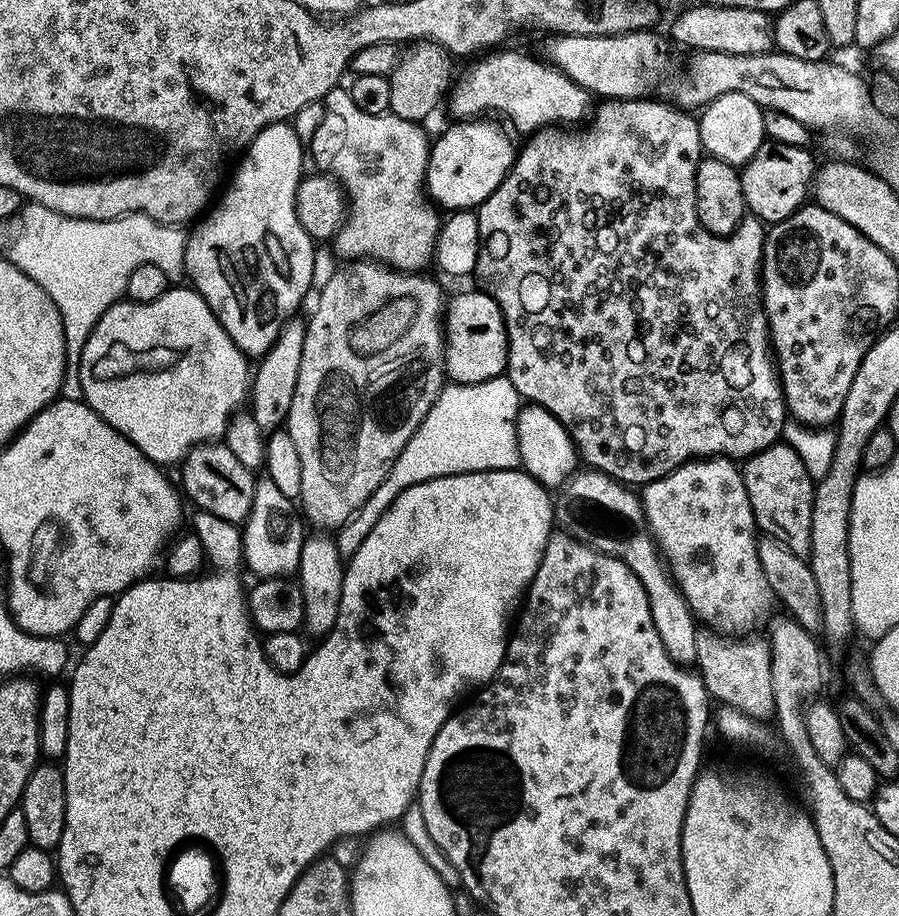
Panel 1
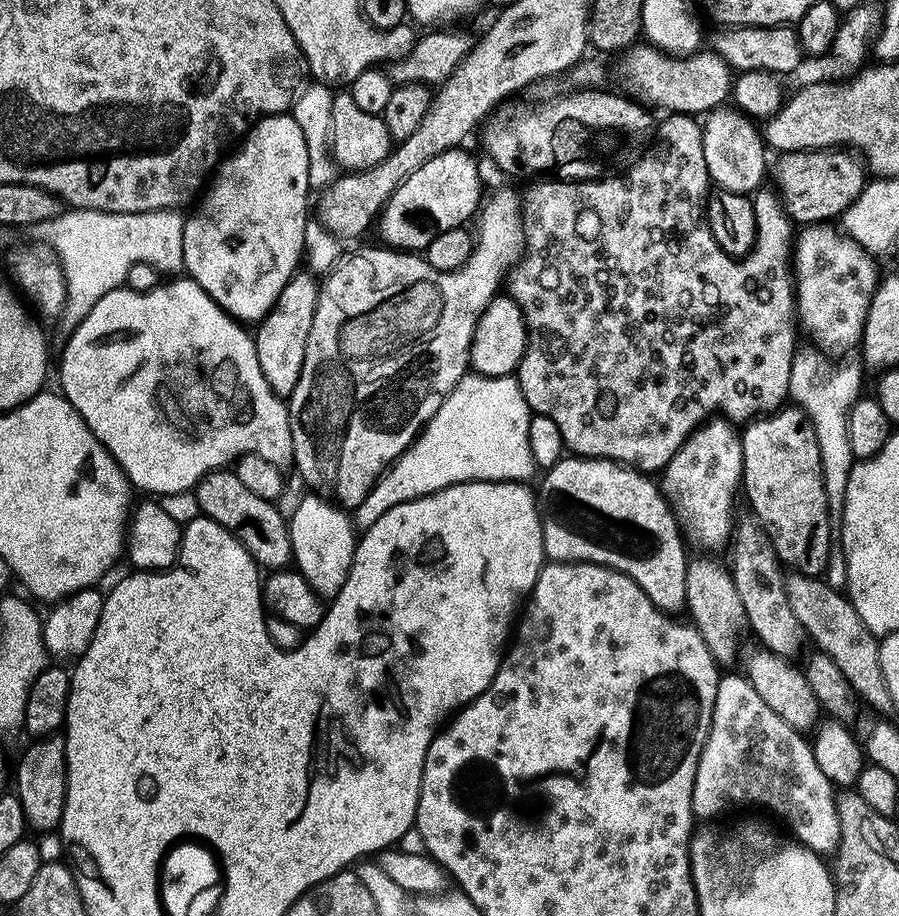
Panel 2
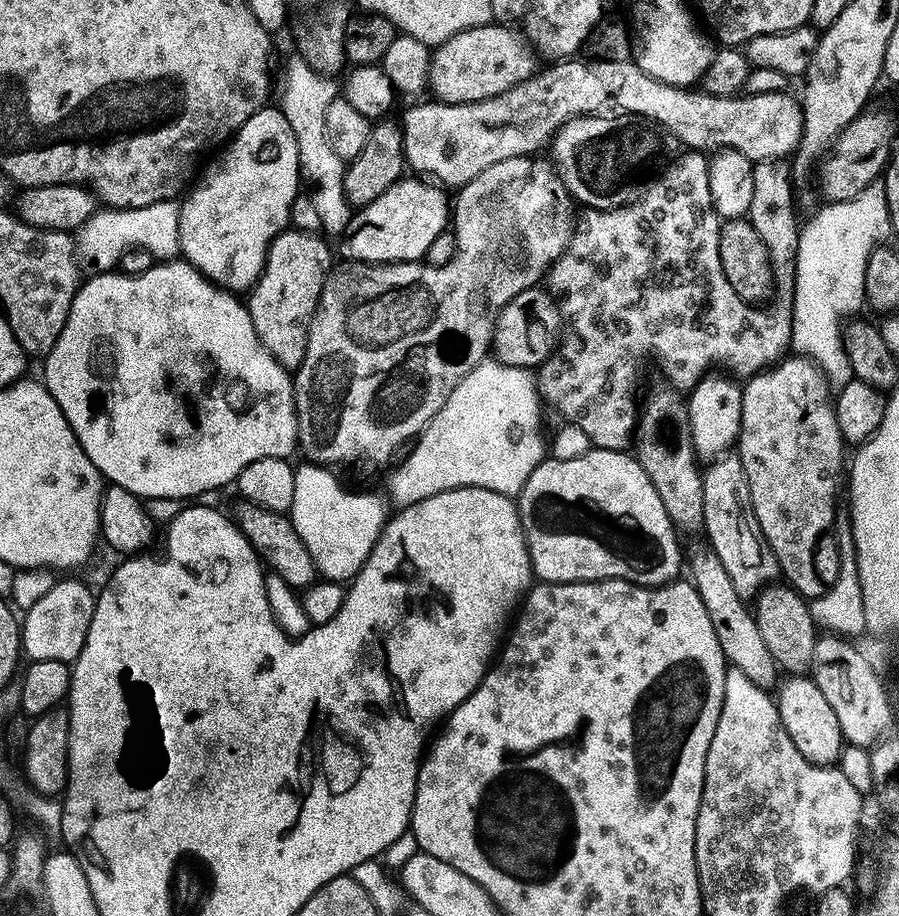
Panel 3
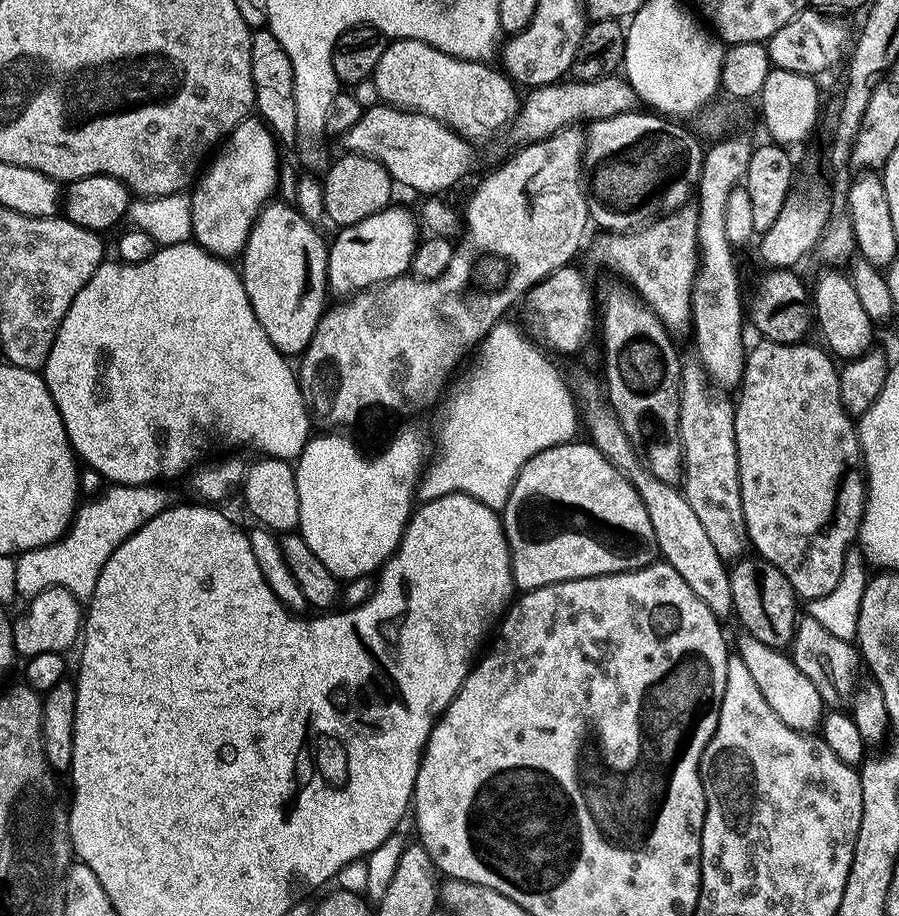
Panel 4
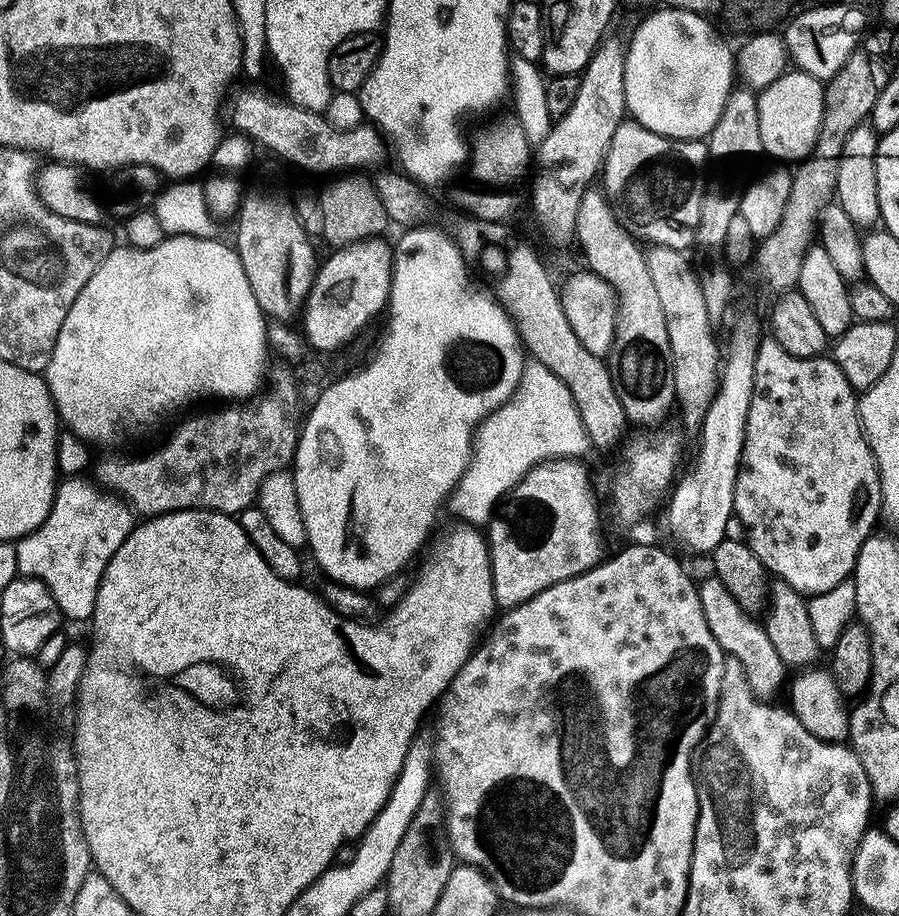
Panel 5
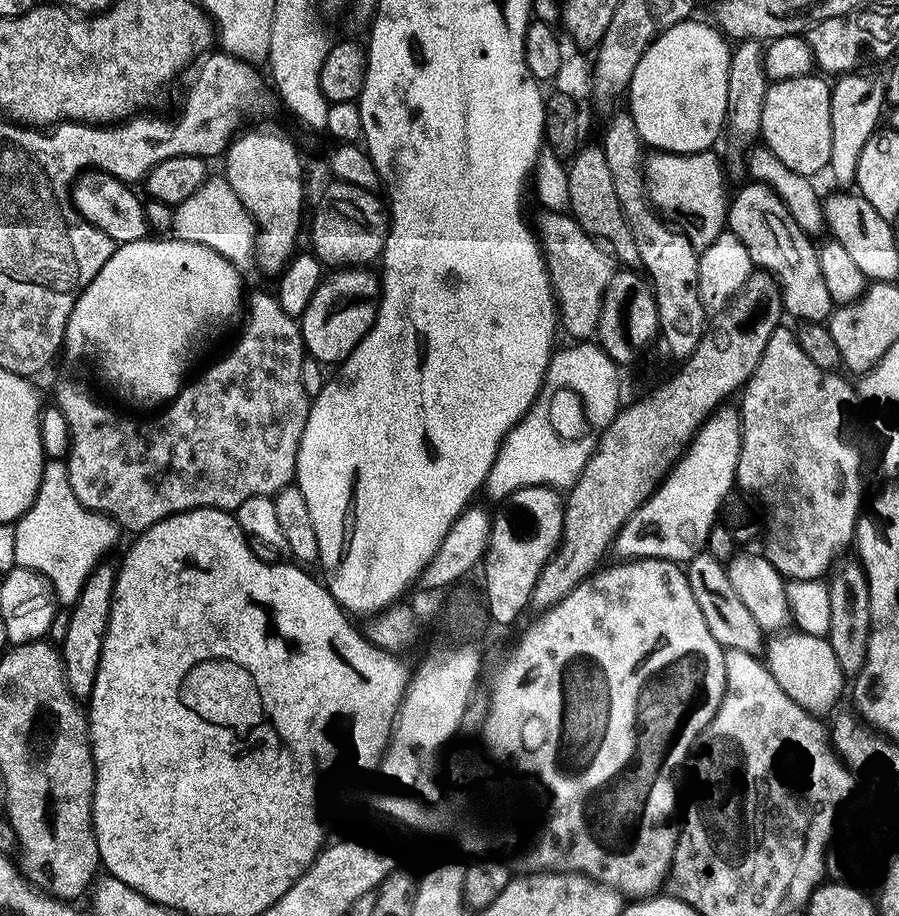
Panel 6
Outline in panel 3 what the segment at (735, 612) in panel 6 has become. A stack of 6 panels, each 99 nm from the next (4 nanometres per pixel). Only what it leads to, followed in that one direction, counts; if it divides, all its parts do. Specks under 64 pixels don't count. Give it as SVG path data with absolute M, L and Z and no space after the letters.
M808 674L785 675L779 681L779 688L780 693L775 693L774 696L776 709L780 712L782 726L786 734L790 734L790 742L794 742L798 754L802 754L802 758L806 758L812 764L835 765L839 761L840 751L846 746L846 741L838 726L838 718L830 707L830 702L826 702L822 690L818 690L815 681Z

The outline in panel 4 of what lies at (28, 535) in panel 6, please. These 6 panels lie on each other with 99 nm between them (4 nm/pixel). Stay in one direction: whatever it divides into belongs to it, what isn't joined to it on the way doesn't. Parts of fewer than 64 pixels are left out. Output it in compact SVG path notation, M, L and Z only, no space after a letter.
M156 482L151 484L112 484L105 487L99 494L85 499L77 507L76 514L72 517L72 525L60 539L53 544L47 544L29 552L21 552L15 557L16 596L31 598L42 594L44 588L65 588L70 590L70 594L74 594L77 600L87 602L94 594L94 586L98 586L98 574L102 574L102 566L106 566L110 554L114 554L114 550L118 550L118 546L122 546L122 542L126 542L126 538L130 538L130 534L142 530L142 526L146 526L146 522L150 522L150 518L162 514L166 509L171 508L173 503L174 497L164 489L164 486Z

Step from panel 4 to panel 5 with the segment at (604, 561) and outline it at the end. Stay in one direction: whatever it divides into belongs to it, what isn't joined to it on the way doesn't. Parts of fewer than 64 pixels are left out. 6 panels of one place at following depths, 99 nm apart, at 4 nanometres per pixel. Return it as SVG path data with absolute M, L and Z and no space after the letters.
M565 458L537 464L512 487L493 515L492 523L487 525L486 539L492 563L494 598L501 609L516 608L542 590L574 578L605 559L602 518L596 492L592 489L587 466L580 463L584 462Z

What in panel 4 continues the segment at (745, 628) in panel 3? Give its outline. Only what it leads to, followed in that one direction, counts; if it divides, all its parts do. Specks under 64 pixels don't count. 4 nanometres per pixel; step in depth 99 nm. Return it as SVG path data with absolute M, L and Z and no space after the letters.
M582 379L578 384L578 390L584 396L580 412L583 425L585 422L588 428L587 439L609 459L614 467L627 476L641 496L646 513L650 516L651 525L654 526L659 555L665 563L678 571L690 586L690 590L693 590L702 602L706 602L706 606L710 607L717 619L726 620L728 616L730 618L733 613L733 598L729 567L718 554L718 550L714 550L706 529L702 527L702 522L698 522L698 514L690 510L690 502L686 502L683 491L676 484L666 484L654 478L641 464L630 438L626 438L626 430L622 430L622 422L606 403L601 389L600 392L596 389L592 379Z

